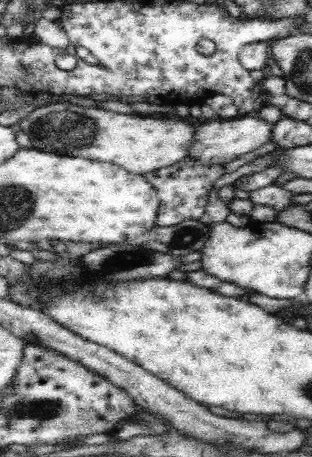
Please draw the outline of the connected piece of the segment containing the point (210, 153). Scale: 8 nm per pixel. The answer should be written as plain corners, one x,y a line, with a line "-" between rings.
257,113
239,116
231,120
214,118
214,121
198,127
188,158
206,165
233,161
240,155
245,155
245,153
249,153
249,151
269,142
272,125
257,118

